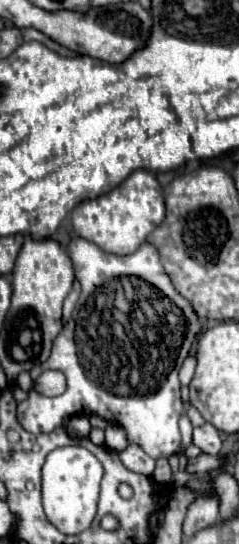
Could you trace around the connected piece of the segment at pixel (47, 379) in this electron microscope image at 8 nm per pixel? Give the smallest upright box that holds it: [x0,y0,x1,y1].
[33,370,65,396]

